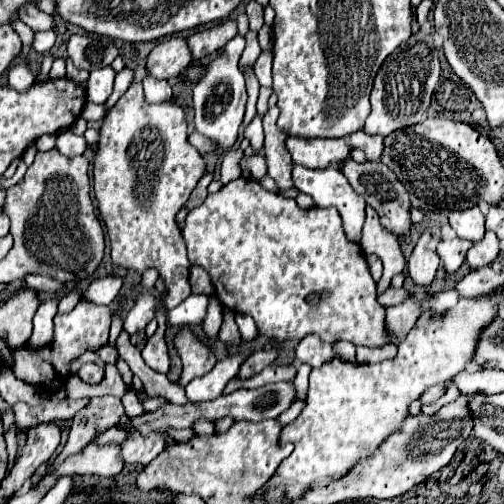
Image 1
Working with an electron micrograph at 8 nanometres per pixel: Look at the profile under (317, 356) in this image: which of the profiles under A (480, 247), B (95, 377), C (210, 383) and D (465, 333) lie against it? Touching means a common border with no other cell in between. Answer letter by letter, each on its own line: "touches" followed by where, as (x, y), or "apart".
A: apart
B: apart
C: apart
D: touches (326, 363)

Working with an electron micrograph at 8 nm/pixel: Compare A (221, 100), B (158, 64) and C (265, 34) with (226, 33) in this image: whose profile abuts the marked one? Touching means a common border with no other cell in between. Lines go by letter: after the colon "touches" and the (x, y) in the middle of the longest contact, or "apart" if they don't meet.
A: touches (227, 42)
B: touches (189, 48)
C: apart

